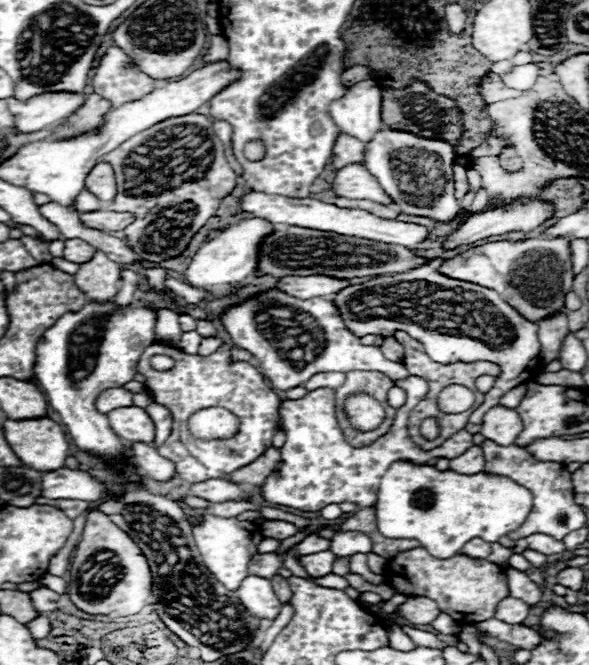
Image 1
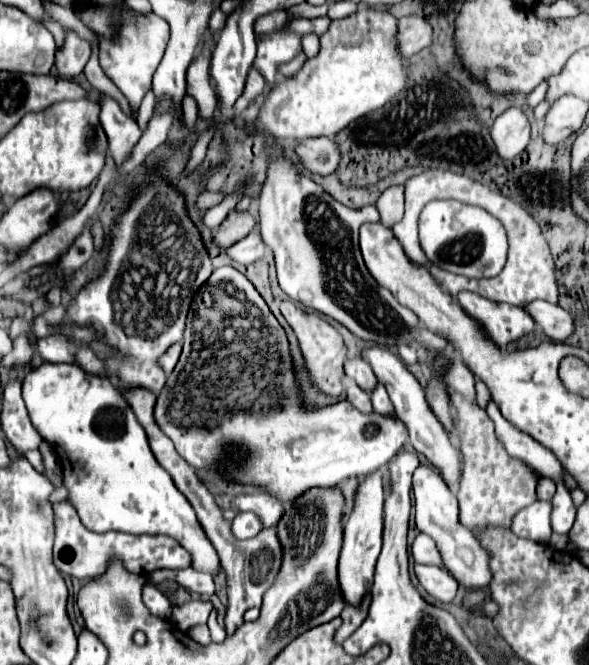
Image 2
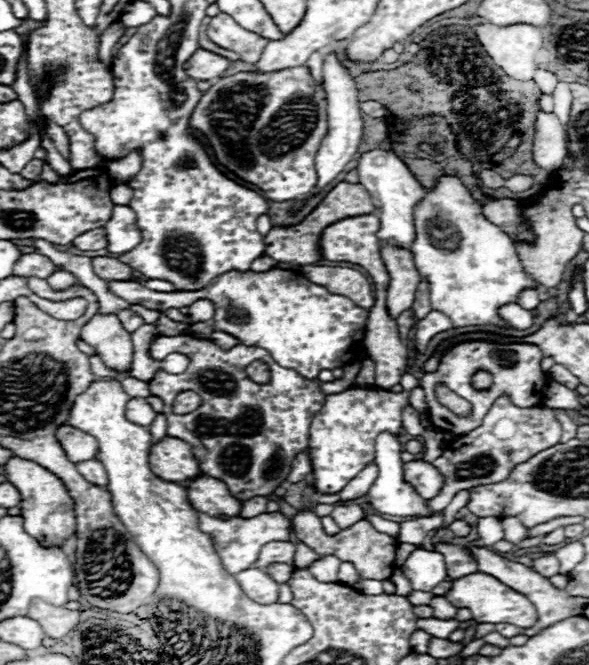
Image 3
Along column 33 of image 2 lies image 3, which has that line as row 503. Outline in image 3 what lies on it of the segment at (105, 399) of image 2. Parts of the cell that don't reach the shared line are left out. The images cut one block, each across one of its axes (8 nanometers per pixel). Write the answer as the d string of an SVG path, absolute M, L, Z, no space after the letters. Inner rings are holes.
M382 432L376 438L376 466L378 466L378 478L374 480L372 488L368 490L368 500L372 504L374 510L382 512L382 514L392 514L392 516L430 516L428 508L426 508L426 500L416 496L414 488L404 482L402 476L402 460L400 460L400 452L402 452L402 444L398 442L398 438L390 432Z

